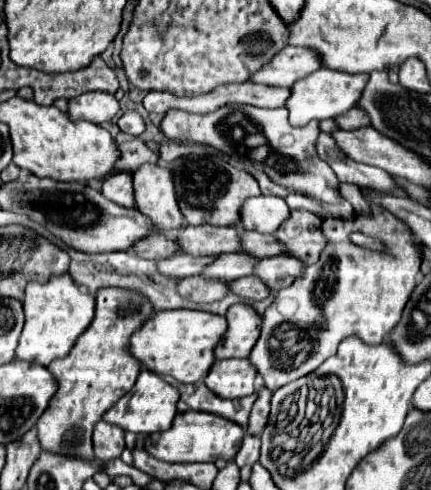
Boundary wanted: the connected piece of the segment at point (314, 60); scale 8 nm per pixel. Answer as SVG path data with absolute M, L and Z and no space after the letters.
M287 46L275 56L271 66L263 66L253 82L269 84L269 86L293 86L297 80L307 78L315 70L323 68L323 58L315 48L309 46Z

